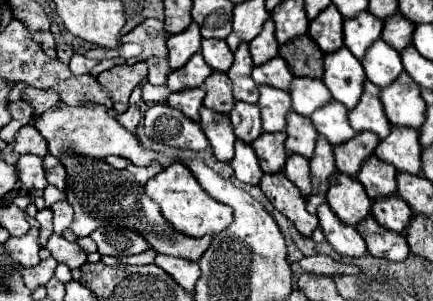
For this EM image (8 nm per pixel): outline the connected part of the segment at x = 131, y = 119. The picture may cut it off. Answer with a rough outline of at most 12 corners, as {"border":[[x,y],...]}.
{"border":[[142,86],[130,96],[130,108],[118,116],[118,122],[136,132],[142,118]]}

